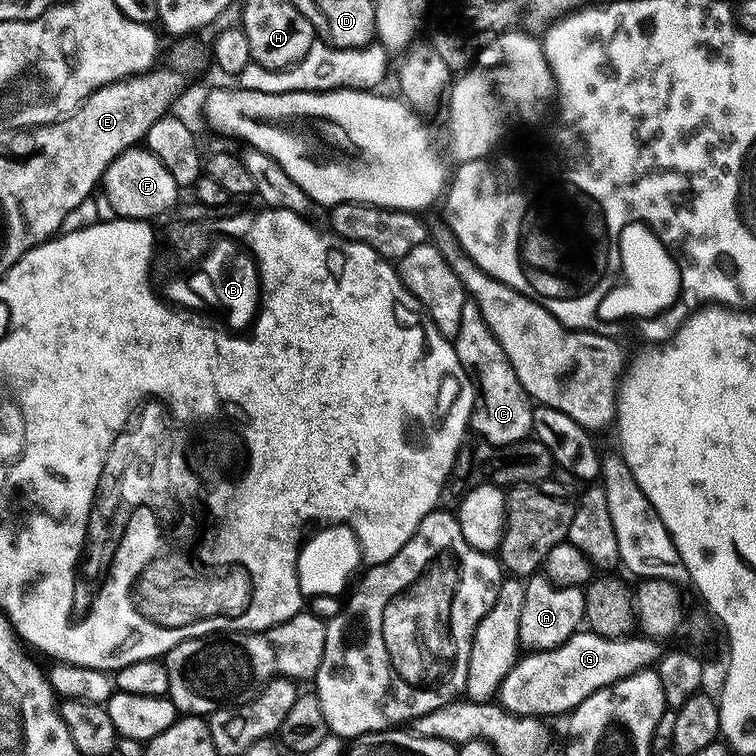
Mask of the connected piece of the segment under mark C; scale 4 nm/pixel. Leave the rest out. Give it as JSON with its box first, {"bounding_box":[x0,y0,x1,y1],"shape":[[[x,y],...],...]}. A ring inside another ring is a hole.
{"bounding_box":[454,298,533,444],"shape":[[[471,298],[465,299],[462,306],[462,323],[458,326],[454,343],[461,364],[467,368],[476,385],[471,431],[476,431],[480,435],[477,437],[489,444],[517,444],[519,440],[529,439],[533,401],[526,394],[522,382],[518,382],[518,374],[514,374],[514,366],[510,366],[510,358],[506,358],[506,350],[502,350],[502,346],[498,346],[498,338],[490,334],[490,326],[486,326],[482,310],[478,310]]]}

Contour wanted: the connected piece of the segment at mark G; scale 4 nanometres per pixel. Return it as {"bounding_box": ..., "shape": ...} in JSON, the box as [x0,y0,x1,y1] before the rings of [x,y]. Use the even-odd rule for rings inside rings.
{"bounding_box":[498,630,666,718],"shape":[[[591,630],[576,632],[565,643],[550,651],[530,652],[519,657],[516,664],[511,668],[498,693],[499,703],[508,712],[516,713],[519,716],[534,716],[537,718],[549,718],[552,714],[568,714],[578,707],[592,693],[614,681],[624,677],[632,676],[636,672],[651,669],[657,661],[664,656],[666,648],[661,641],[655,637],[637,636],[609,637],[598,635]]]}

